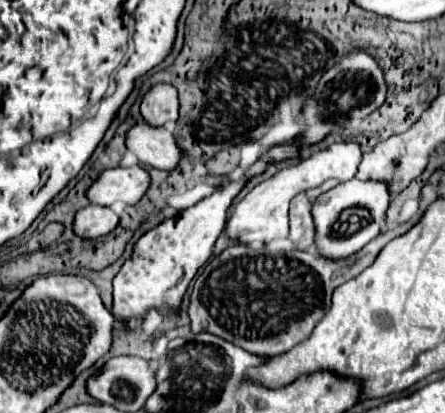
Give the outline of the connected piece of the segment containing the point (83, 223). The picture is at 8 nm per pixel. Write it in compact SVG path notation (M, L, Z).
M90 204L78 210L74 220L74 232L82 238L98 238L112 232L120 222L120 216L108 206Z

